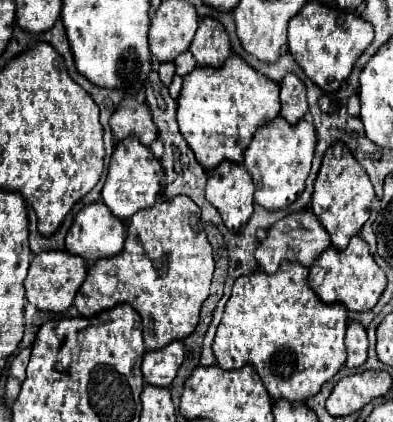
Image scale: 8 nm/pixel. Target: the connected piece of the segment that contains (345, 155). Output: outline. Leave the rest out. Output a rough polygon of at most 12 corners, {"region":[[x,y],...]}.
{"region":[[343,142],[323,156],[311,210],[347,248],[375,190]]}

